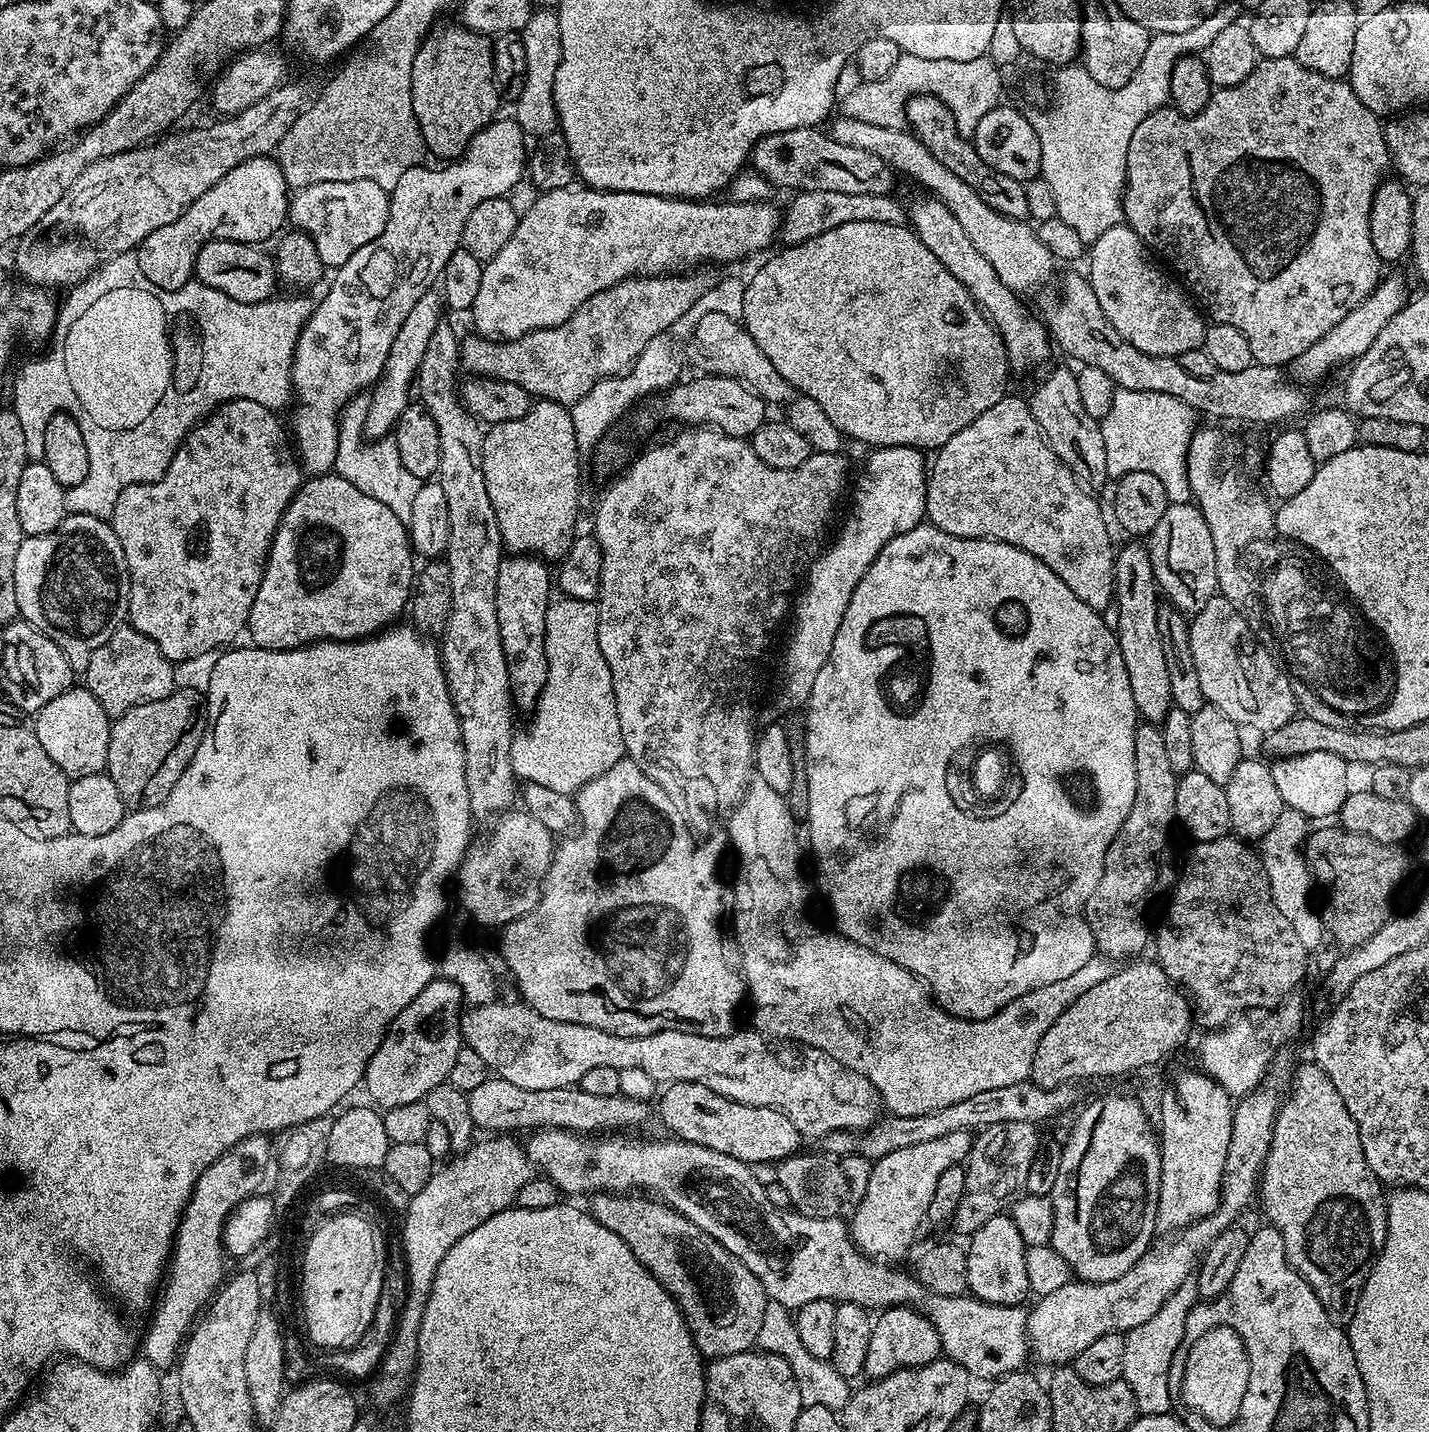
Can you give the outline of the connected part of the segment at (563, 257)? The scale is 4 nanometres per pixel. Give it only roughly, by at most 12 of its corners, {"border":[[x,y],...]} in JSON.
{"border":[[540,192],[484,264],[475,331],[517,340],[623,280],[777,239],[764,200]]}

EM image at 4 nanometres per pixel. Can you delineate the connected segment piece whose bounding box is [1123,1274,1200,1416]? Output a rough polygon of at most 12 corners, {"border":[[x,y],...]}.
{"border":[[1193,1274],[1125,1333],[1137,1411],[1170,1411],[1170,1368],[1199,1288]]}

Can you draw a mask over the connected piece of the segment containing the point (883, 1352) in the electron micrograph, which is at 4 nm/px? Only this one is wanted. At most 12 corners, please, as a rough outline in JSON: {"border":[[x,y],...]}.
{"border":[[911,1306],[872,1325],[863,1375],[941,1359],[938,1330]]}

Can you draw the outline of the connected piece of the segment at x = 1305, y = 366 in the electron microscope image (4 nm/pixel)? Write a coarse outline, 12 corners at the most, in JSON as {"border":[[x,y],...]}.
{"border":[[1386,277],[1357,308],[1292,361],[1308,386],[1355,362],[1409,299]]}

